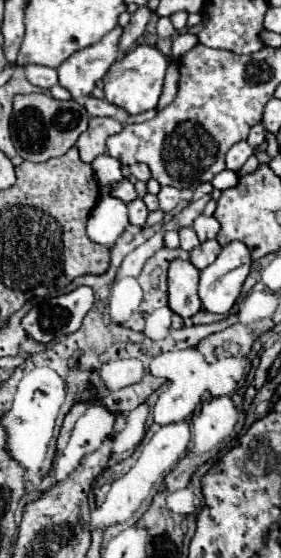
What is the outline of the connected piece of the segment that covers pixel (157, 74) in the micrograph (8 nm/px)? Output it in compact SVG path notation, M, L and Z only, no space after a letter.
M150 45L134 47L122 59L118 59L104 75L102 81L104 81L106 101L118 105L120 109L128 111L130 115L138 115L138 113L154 109L160 99L162 87L164 87L166 69L168 69L168 59L156 47L150 47Z

